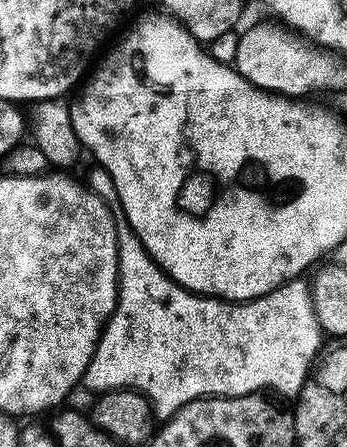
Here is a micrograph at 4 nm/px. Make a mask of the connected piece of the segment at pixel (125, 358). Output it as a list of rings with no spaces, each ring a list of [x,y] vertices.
[[[93,167],[93,170],[91,170],[89,173],[89,181],[87,180],[87,185],[88,188],[92,189],[98,197],[102,197],[102,199],[105,201],[105,206],[107,206],[108,209],[111,211],[111,219],[115,223],[115,235],[117,236],[117,279],[119,282],[119,288],[117,291],[117,308],[114,309],[113,316],[109,318],[105,328],[101,331],[101,337],[97,341],[97,350],[93,352],[93,357],[89,361],[88,367],[85,369],[83,385],[86,385],[86,387],[89,389],[97,389],[96,391],[108,391],[111,389],[134,389],[136,393],[144,393],[151,402],[151,413],[153,417],[157,419],[168,419],[170,417],[173,417],[187,403],[197,401],[201,397],[245,397],[248,393],[260,394],[262,391],[269,391],[265,389],[273,388],[275,392],[282,393],[283,396],[289,397],[289,399],[296,398],[297,394],[301,392],[301,388],[303,387],[305,378],[309,375],[310,369],[313,368],[315,362],[318,360],[319,354],[317,354],[317,352],[319,352],[321,349],[321,337],[323,338],[323,330],[319,322],[317,322],[317,316],[315,315],[315,311],[313,310],[313,294],[311,292],[310,282],[305,279],[294,279],[292,281],[286,281],[285,284],[280,285],[278,289],[273,289],[269,293],[264,293],[261,297],[257,297],[253,301],[222,301],[215,297],[207,297],[199,293],[190,293],[189,290],[184,289],[183,286],[178,283],[178,281],[173,281],[170,277],[168,277],[168,275],[166,275],[166,273],[164,273],[163,270],[153,262],[153,258],[150,257],[149,253],[143,247],[143,243],[135,235],[135,231],[132,229],[132,227],[130,227],[129,221],[125,218],[123,203],[119,203],[119,195],[115,191],[113,180],[111,179],[111,175],[108,173],[108,171],[100,167]]]

